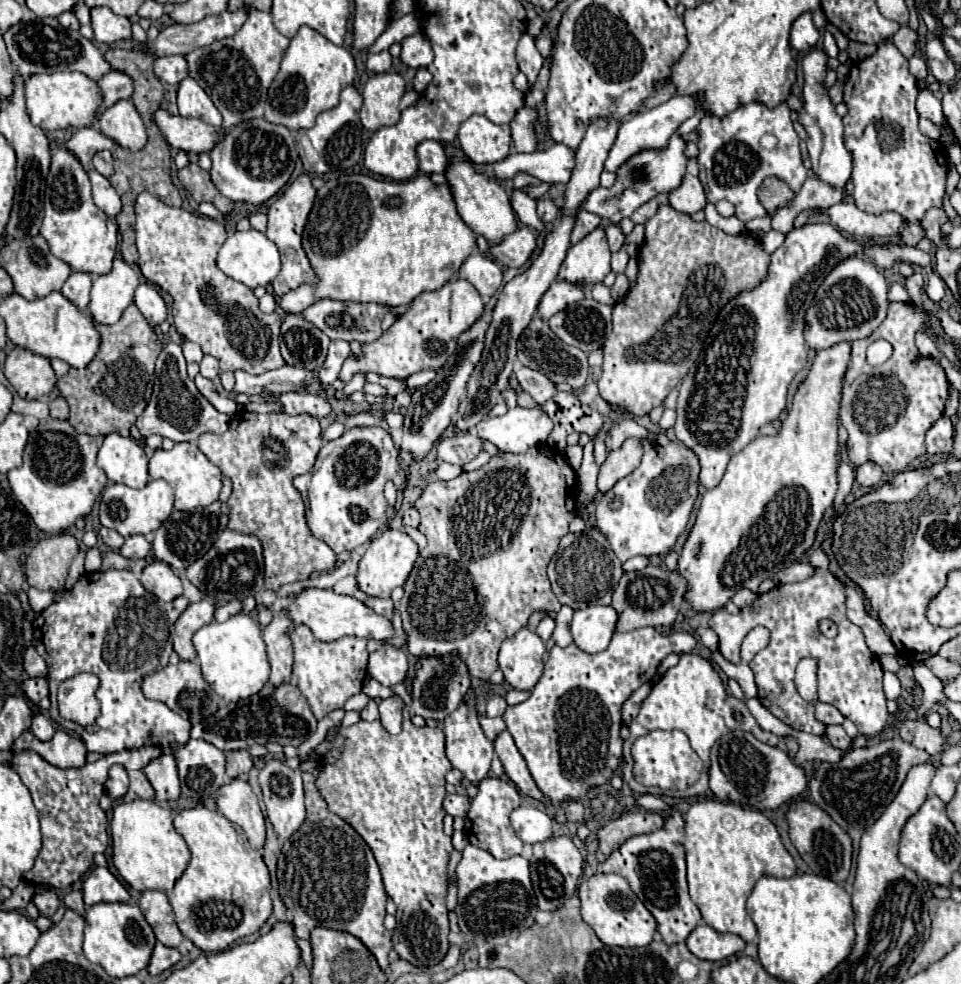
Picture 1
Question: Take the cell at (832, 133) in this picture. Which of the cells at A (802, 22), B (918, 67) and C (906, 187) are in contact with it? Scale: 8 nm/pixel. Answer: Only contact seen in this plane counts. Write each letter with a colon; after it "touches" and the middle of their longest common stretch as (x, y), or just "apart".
A: touches (809, 51)
B: apart
C: touches (846, 147)

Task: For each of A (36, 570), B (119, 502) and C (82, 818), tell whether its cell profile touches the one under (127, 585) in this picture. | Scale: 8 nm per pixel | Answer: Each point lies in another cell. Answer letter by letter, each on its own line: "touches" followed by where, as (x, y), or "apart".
A: touches (61, 598)
B: apart
C: touches (134, 749)

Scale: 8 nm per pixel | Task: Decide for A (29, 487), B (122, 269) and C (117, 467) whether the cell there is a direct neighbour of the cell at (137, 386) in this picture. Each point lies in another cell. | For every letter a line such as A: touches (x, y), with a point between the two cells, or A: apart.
A: touches (80, 433)
B: touches (116, 321)
C: touches (117, 433)

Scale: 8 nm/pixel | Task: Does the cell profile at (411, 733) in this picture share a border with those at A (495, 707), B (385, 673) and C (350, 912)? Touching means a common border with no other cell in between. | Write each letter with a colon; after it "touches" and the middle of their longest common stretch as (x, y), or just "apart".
A: apart
B: apart
C: touches (357, 833)

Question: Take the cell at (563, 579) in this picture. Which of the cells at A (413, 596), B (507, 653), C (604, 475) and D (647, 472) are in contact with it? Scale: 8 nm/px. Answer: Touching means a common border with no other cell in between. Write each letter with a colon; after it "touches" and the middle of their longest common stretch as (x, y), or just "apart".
A: touches (547, 574)
B: apart
C: apart
D: touches (609, 544)

